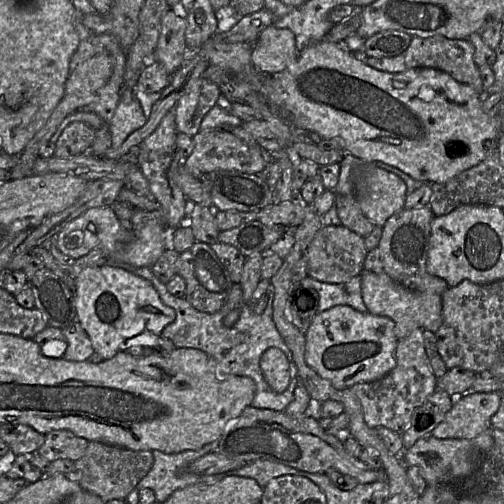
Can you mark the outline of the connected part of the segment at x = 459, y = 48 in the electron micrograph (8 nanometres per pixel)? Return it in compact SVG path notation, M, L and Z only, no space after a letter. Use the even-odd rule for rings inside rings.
M436 35L428 38L412 36L409 47L394 57L364 57L368 66L389 73L402 73L413 68L433 68L449 74L459 83L474 88L476 92L485 96L482 79L478 66L474 62L474 46L468 39L449 39Z

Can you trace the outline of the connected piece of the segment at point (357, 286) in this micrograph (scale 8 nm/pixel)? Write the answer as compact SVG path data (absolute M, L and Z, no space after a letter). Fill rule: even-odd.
M308 275L300 280L300 283L304 287L314 288L318 292L318 312L337 305L348 305L359 312L368 311L362 299L360 275L342 283L326 283Z

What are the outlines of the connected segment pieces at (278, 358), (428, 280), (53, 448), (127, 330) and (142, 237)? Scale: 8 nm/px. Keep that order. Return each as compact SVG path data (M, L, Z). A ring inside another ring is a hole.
M277 347L266 349L261 355L260 367L269 387L276 393L284 392L296 376L293 364Z
M430 206L403 208L389 217L382 227L378 245L367 252L364 270L386 274L396 283L413 291L442 295L449 287L447 282L441 277L429 274L426 270L428 240L434 217Z
M54 430L46 434L45 438L37 453L50 462L58 459L75 462L85 455L89 444L88 440L76 436L69 430Z
M106 264L86 267L77 275L75 289L77 318L91 339L94 351L104 360L113 358L118 352L126 351L129 347L144 346L157 351L163 329L176 318L175 310L163 303L150 281L123 268Z
M112 207L87 210L69 222L56 237L59 250L74 259L81 258L95 248L101 248L107 259L130 264L134 267L152 267L171 245L171 233L160 220L148 220L139 230L126 229Z

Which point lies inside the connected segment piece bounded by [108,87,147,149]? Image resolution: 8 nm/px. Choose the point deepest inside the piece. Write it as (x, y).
(129, 116)

